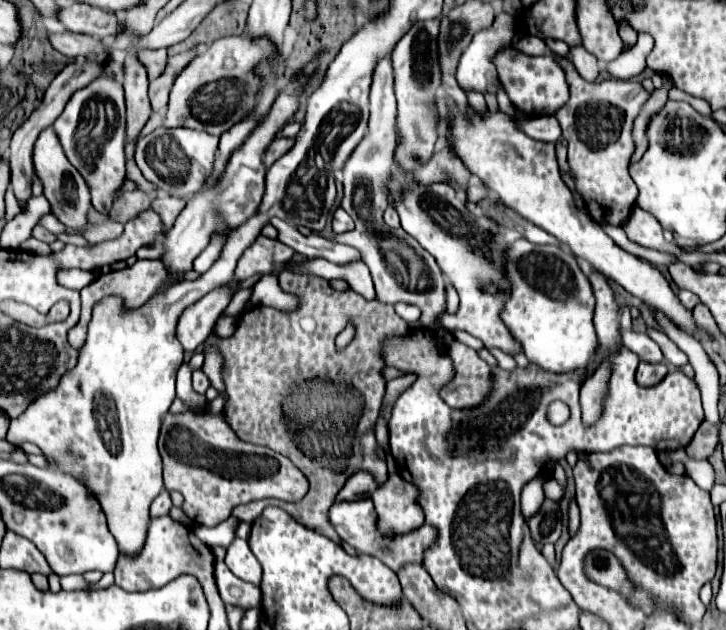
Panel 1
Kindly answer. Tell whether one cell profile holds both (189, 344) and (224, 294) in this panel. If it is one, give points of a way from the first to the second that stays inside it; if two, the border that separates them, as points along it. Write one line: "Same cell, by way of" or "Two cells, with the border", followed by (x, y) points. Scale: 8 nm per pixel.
Same cell, by way of (206, 321)

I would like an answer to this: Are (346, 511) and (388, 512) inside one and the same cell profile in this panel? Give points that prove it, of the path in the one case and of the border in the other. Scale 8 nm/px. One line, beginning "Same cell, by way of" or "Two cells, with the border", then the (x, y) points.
Two cells, with the border (371, 497), (378, 516), (378, 525), (380, 525), (380, 529), (384, 533), (390, 535), (406, 534), (411, 530), (420, 528), (424, 523)

